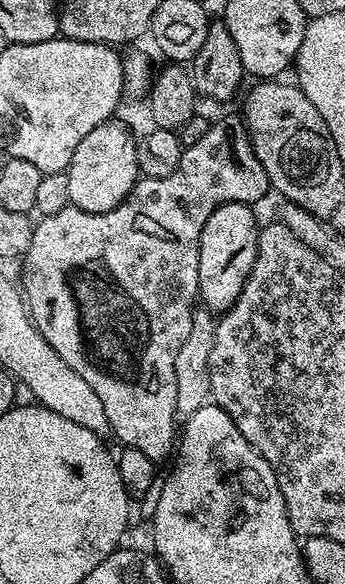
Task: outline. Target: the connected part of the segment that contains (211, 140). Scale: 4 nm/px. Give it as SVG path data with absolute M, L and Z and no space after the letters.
M242 117L223 118L212 121L209 132L197 140L197 144L186 147L181 156L181 164L173 172L173 176L164 178L144 178L140 177L135 187L129 192L129 196L120 206L113 208L109 212L94 214L78 210L76 206L70 205L65 207L61 212L44 214L34 223L35 231L33 240L29 240L27 253L21 259L23 265L23 282L21 281L21 290L25 295L25 301L31 316L31 321L45 336L45 340L97 392L101 404L105 404L105 416L111 425L111 434L119 437L123 441L124 447L145 452L149 460L156 464L162 463L162 458L170 459L173 454L173 447L177 442L177 352L181 344L189 336L193 328L193 312L197 309L197 299L199 297L199 241L201 240L201 228L205 228L205 220L213 216L213 212L219 206L224 206L230 202L245 202L256 204L267 192L272 189L271 182L267 179L265 168L262 167L261 161L254 154L254 148L251 146L251 138L248 134L247 126Z

